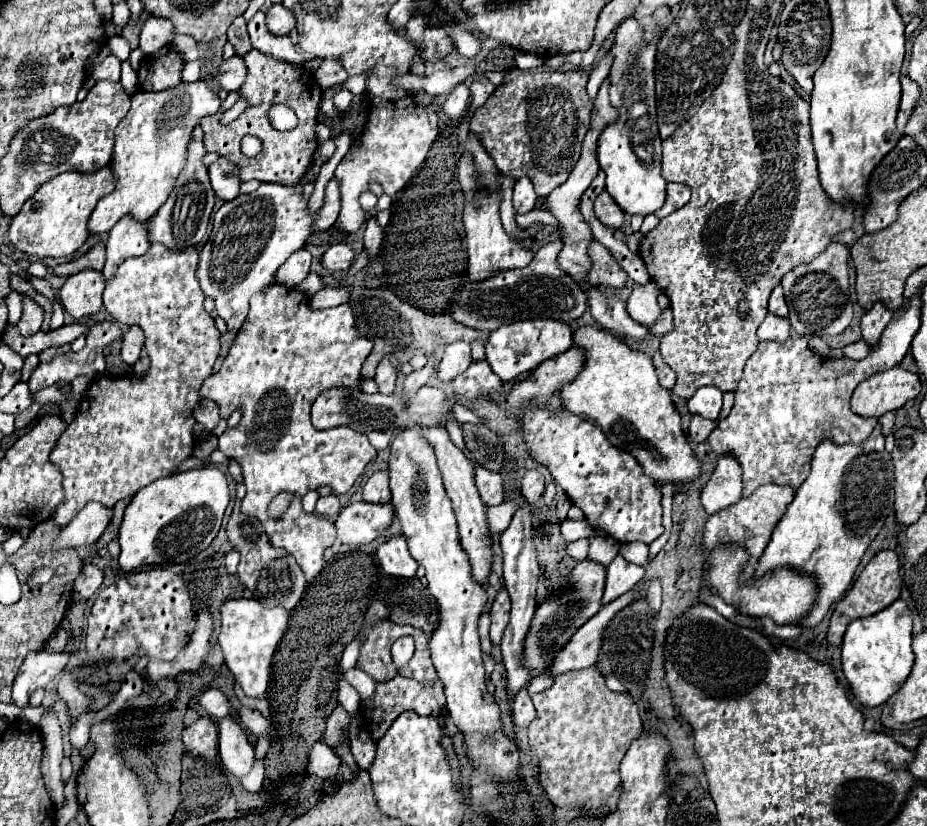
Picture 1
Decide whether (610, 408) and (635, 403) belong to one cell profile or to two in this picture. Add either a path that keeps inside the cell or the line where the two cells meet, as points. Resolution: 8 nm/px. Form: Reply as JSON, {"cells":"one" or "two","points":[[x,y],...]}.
{"cells":"one","points":[[623,409]]}

